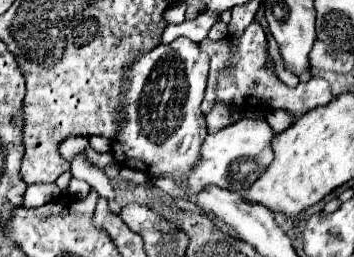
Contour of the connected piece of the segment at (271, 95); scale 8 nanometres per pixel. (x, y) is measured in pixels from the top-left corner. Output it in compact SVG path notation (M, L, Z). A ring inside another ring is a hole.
M251 22L243 36L239 40L233 38L223 38L223 40L209 40L205 38L203 42L199 42L199 48L209 56L211 66L209 66L209 78L207 78L207 90L205 90L205 98L201 104L203 114L207 114L213 106L213 102L225 102L231 106L267 106L271 110L289 110L291 114L305 114L311 108L317 106L325 106L327 102L331 102L331 88L323 78L313 76L307 84L299 84L297 88L289 88L285 86L275 74L265 72L263 64L267 58L267 40L265 40L265 32L261 28L259 22ZM231 46L237 46L237 50L231 54ZM233 68L233 74L221 74L223 70Z

